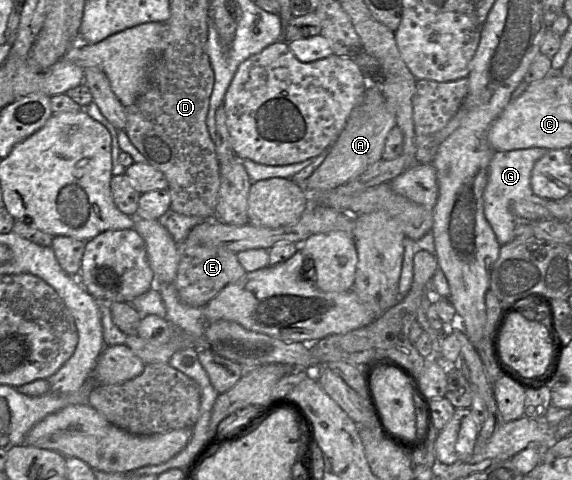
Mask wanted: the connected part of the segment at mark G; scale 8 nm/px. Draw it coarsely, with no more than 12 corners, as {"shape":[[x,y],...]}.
{"shape":[[548,152],[493,153],[484,214],[499,244],[519,220],[511,205],[533,195],[531,172]]}

